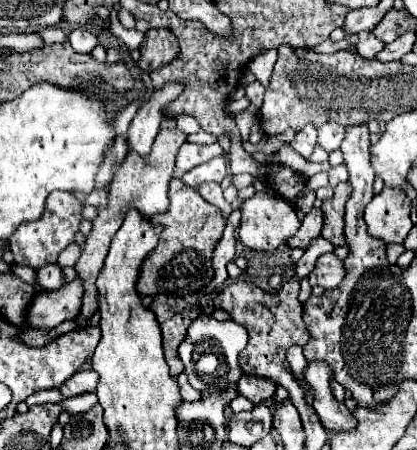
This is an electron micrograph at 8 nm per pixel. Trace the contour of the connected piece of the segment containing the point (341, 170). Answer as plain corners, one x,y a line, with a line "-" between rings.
338,165
334,169
328,171
328,179
330,179
330,187
336,187
340,181
348,181
348,171
344,165

